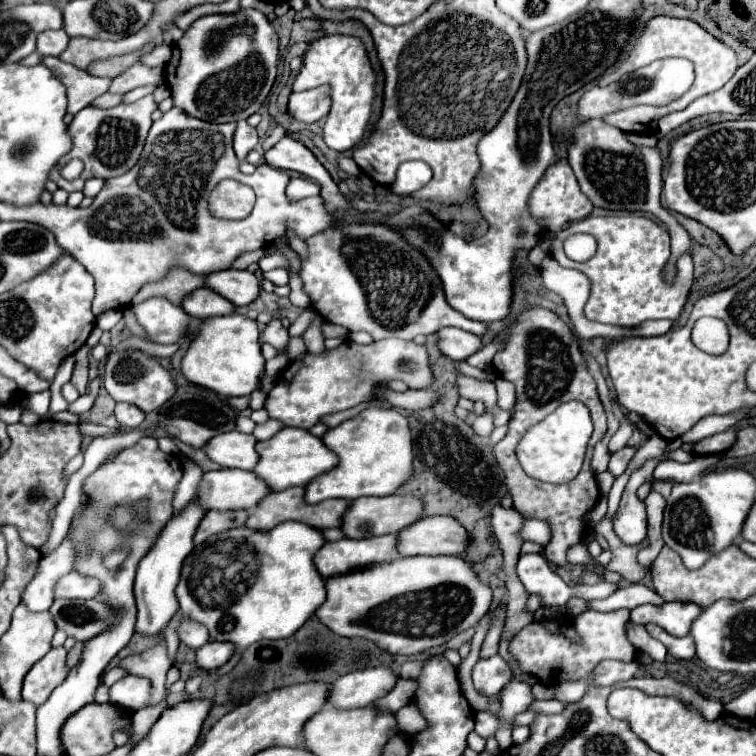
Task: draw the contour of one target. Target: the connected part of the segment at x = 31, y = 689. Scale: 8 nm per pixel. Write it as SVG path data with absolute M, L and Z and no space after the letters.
M54 647L33 665L23 681L21 696L24 699L38 705L48 699L50 691L68 675L66 653L64 647Z

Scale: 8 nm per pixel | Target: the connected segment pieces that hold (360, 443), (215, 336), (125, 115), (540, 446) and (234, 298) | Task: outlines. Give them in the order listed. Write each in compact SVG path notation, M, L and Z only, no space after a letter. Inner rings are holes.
M368 407L358 417L330 429L322 441L340 457L340 463L306 485L308 503L320 503L332 497L386 497L394 495L412 479L412 435L406 417L398 409Z
M232 313L224 317L202 319L190 329L196 331L182 357L182 373L190 383L212 389L222 397L250 395L258 387L260 373L264 371L264 357L260 351L260 331L256 321Z
M146 95L146 97L142 97L142 99L138 99L136 103L130 103L130 105L116 105L112 109L86 107L86 109L78 111L74 115L72 123L68 125L68 135L72 137L72 149L51 170L50 180L54 181L60 189L72 193L82 191L86 179L90 179L90 177L110 179L110 177L118 177L118 175L130 171L136 165L136 161L142 153L148 129L152 125L150 115L156 109L158 109L158 105L156 105L154 97ZM74 157L82 159L86 167L84 167L84 173L80 175L80 179L69 181L61 176L60 169Z
M570 401L560 405L554 413L550 413L534 427L530 427L520 441L516 455L522 469L530 477L548 483L566 483L578 475L586 455L590 435L592 435L592 419L588 407L580 401Z
M216 271L208 275L206 285L228 301L232 301L236 307L250 305L260 295L260 281L250 271Z

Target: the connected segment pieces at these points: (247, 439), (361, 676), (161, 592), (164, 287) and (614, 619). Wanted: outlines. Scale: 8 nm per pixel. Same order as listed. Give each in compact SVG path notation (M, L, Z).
M230 431L230 433L212 437L208 441L208 445L204 447L204 451L212 461L216 461L222 467L252 471L258 463L258 453L256 453L254 445L256 445L254 435Z
M384 665L348 673L332 683L330 701L326 703L326 707L356 709L372 705L376 699L392 691L398 679L400 675Z
M194 499L174 517L168 519L164 529L158 533L154 545L150 551L140 559L136 579L134 579L134 597L138 607L138 621L136 631L142 635L160 635L166 623L172 619L172 615L178 611L178 601L174 595L174 589L180 579L180 569L188 553L194 549L192 533L196 533L196 525L200 525L200 517L206 513L206 509L200 509L200 505L194 503Z
M170 269L160 281L154 281L154 283L144 285L136 293L136 297L132 299L132 303L140 303L140 301L146 301L150 297L166 297L174 305L180 305L180 301L188 293L192 293L194 289L204 287L204 277L206 275L188 273L186 269Z
M618 609L610 613L600 611L586 611L578 617L574 617L572 625L582 637L582 645L572 645L562 637L562 633L552 633L546 627L538 623L530 623L524 629L516 633L516 637L510 641L508 651L518 661L518 667L534 677L538 677L542 683L556 683L556 681L576 681L584 679L600 661L605 659L619 659L630 662L635 659L636 649L626 637L626 621L630 620L630 611Z

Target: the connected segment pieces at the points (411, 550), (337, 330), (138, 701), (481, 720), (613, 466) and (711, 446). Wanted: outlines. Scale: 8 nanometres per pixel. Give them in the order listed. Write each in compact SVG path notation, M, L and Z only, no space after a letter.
M422 517L398 533L398 553L410 555L460 555L468 547L468 531L454 517Z
M325 321L322 324L324 338L347 338L349 332L342 326Z
M126 675L110 687L110 701L124 709L142 709L150 701L150 681L146 677Z
M477 712L475 715L474 730L485 739L495 736L500 725L500 720L492 713Z
M626 445L626 447L624 447L624 449L620 449L620 451L616 451L616 453L610 457L608 471L610 471L614 477L622 475L622 473L626 471L626 467L628 467L630 459L634 457L634 453L636 453L636 447L630 447L630 445Z
M728 429L720 435L714 435L714 437L708 437L708 439L694 443L694 453L698 453L698 455L724 453L724 449L728 449L734 441L736 441L736 429Z

